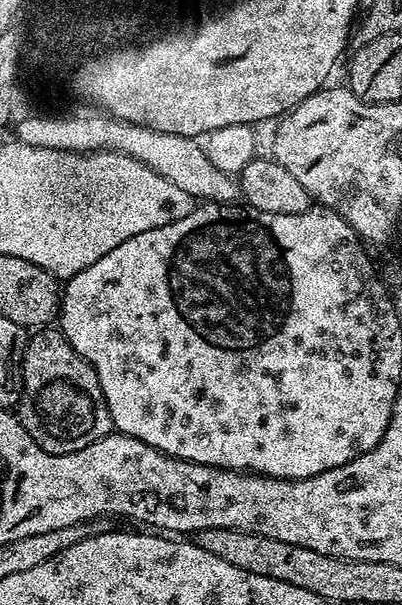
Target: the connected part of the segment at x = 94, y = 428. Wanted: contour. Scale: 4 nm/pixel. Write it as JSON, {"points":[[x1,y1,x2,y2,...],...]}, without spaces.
{"points":[[55,328,40,329,27,339,23,350,23,390,19,393,17,413,25,432,45,452,54,454,77,452,113,430,97,372]]}

